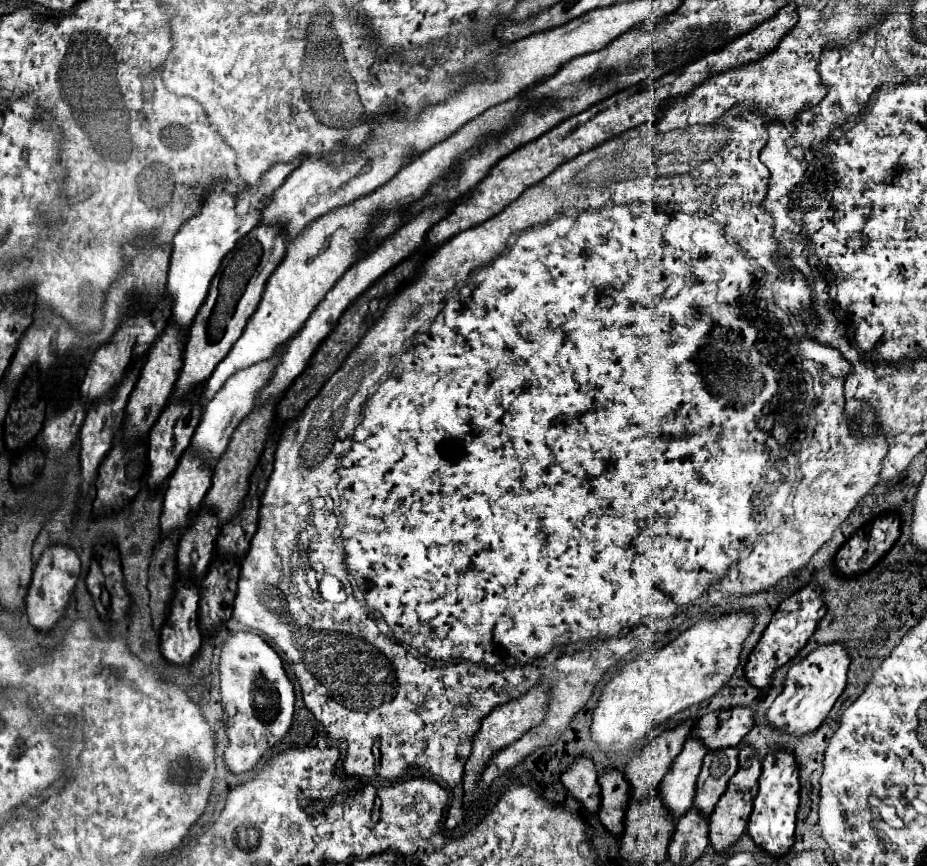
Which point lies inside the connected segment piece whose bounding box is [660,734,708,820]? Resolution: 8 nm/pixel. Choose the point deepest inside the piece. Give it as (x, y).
(677, 789)

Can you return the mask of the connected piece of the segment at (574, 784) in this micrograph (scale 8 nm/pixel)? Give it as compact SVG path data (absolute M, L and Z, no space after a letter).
M578 756L574 762L562 772L562 784L572 792L576 800L584 804L584 808L592 814L600 808L600 786L598 786L598 774L594 768L592 758Z

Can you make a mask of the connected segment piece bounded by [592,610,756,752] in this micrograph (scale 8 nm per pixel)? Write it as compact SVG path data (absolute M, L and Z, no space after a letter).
M752 610L722 614L716 620L700 620L660 650L646 650L636 660L624 664L622 670L604 686L598 708L594 710L592 740L598 744L598 748L604 752L626 750L634 746L638 740L644 740L654 724L662 724L676 712L682 712L692 704L702 704L704 700L712 698L728 682L728 676L732 676L732 672L736 670L740 662L742 644L752 632L754 624L756 614Z

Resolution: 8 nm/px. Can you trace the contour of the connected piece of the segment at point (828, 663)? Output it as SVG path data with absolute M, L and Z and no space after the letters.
M832 642L832 644L822 644L820 648L812 650L804 660L800 660L788 670L786 680L784 680L784 690L774 700L768 712L770 724L792 736L802 736L820 728L826 714L832 710L834 702L846 688L848 666L850 666L850 656L844 644Z

